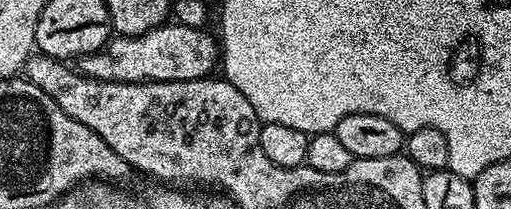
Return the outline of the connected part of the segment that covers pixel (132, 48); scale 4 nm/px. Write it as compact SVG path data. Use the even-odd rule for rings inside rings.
M166 22L137 36L112 37L97 52L80 57L78 71L101 81L195 81L206 79L219 62L219 44L206 29Z

